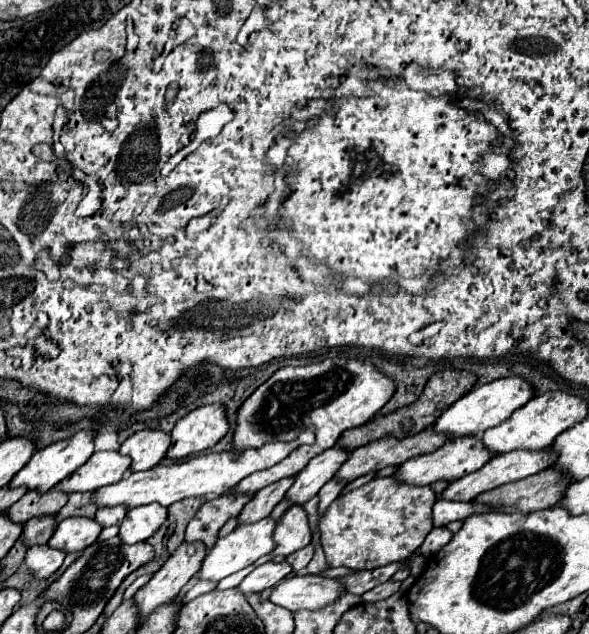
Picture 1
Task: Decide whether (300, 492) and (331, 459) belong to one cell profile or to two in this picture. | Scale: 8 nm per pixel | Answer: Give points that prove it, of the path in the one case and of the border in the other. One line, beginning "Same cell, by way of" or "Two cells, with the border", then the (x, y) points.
Same cell, by way of (309, 490)

